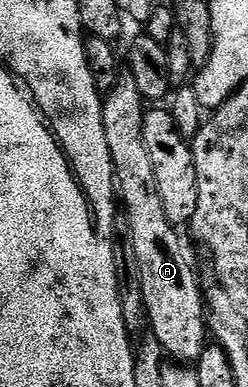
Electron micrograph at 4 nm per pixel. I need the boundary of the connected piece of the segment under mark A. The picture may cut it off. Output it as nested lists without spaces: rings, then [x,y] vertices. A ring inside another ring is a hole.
[[[121,73],[117,79],[117,84],[104,96],[101,108],[103,109],[103,125],[107,133],[107,143],[111,149],[111,159],[113,161],[113,174],[115,176],[115,187],[119,192],[119,203],[123,208],[123,215],[129,218],[129,235],[127,235],[128,242],[133,244],[135,249],[135,257],[139,261],[139,269],[143,273],[143,301],[145,302],[145,319],[147,320],[147,327],[151,330],[152,338],[157,340],[157,344],[161,346],[162,352],[166,356],[172,357],[174,360],[180,361],[186,365],[196,364],[197,359],[203,353],[203,349],[207,346],[207,299],[203,294],[201,296],[201,275],[197,272],[197,255],[193,252],[194,244],[181,236],[182,232],[174,223],[167,221],[167,212],[163,209],[163,201],[159,201],[159,189],[155,185],[155,169],[151,165],[151,156],[147,153],[145,142],[143,141],[143,117],[147,110],[147,101],[139,93],[139,85],[135,83],[135,77],[130,73]]]

